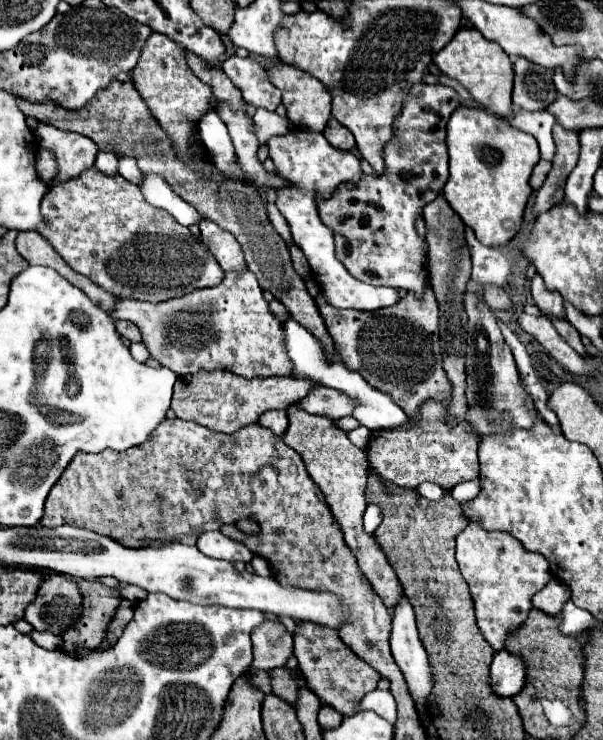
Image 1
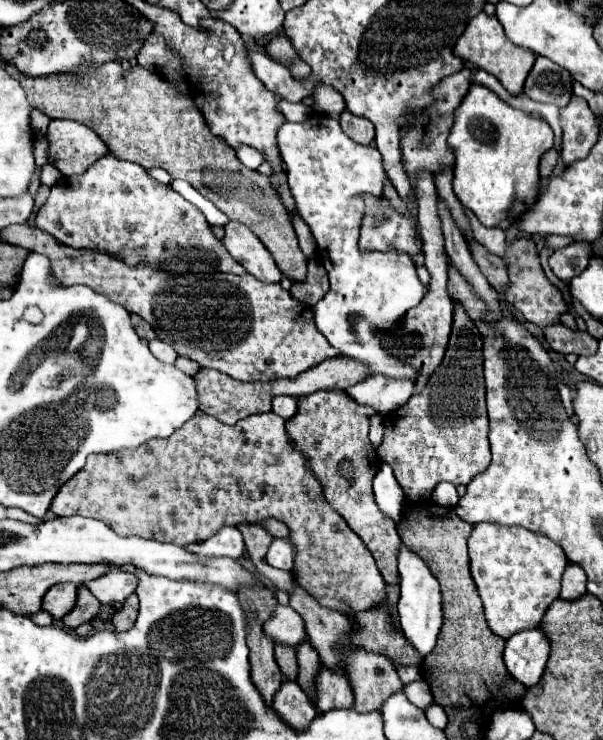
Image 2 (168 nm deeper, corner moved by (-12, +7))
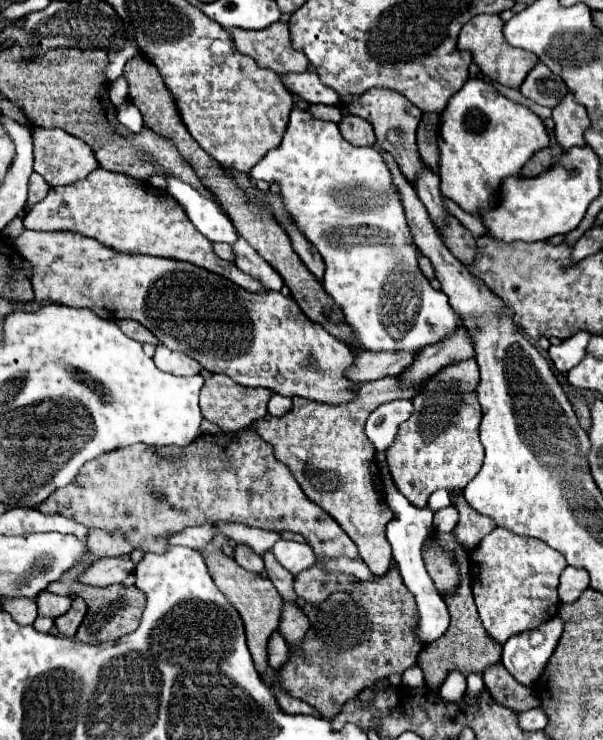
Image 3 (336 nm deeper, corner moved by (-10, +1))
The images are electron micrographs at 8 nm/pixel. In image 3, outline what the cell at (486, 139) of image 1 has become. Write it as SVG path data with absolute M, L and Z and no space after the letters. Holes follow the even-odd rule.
M470 78L446 106L446 112L440 114L440 188L442 194L454 200L462 210L480 216L484 210L494 206L498 200L502 180L510 176L520 176L524 164L542 148L550 146L550 136L538 116L528 108L522 108L516 102L510 102L494 90L494 86L482 78Z

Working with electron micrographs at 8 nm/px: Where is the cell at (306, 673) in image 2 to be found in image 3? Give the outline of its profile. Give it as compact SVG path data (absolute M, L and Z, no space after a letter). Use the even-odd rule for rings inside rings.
M284 604L278 632L286 638L286 642L290 646L296 646L296 650L298 650L302 646L302 640L306 638L308 628L310 628L308 618L300 610L300 606L298 604Z

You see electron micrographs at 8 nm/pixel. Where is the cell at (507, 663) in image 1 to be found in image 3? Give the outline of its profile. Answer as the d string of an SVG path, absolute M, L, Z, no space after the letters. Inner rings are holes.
M558 616L540 624L536 630L528 630L508 638L503 645L504 668L524 686L534 686L546 668L562 634L562 622Z

